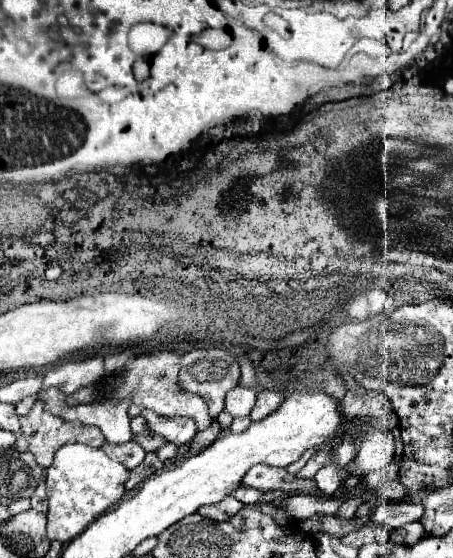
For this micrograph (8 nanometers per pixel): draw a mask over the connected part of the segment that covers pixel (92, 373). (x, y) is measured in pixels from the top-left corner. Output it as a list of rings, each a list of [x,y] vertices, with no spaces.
[[[94,356],[82,362],[64,362],[42,376],[42,388],[50,390],[58,388],[64,394],[74,394],[80,388],[96,384],[104,376],[104,360],[102,356]]]

